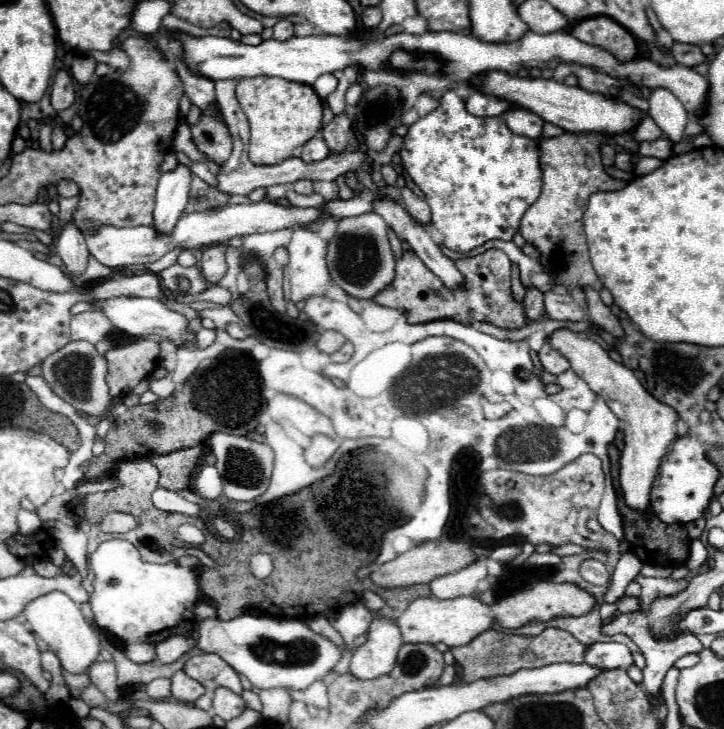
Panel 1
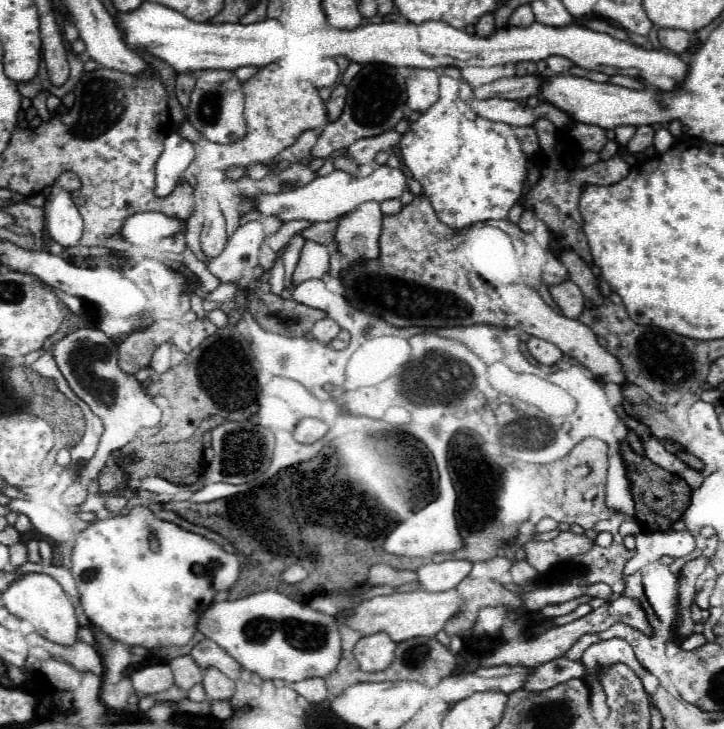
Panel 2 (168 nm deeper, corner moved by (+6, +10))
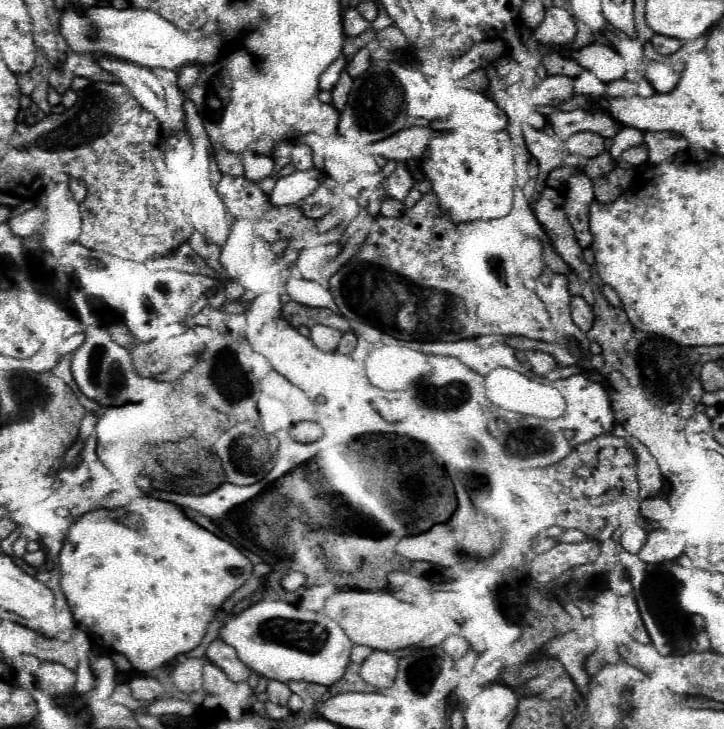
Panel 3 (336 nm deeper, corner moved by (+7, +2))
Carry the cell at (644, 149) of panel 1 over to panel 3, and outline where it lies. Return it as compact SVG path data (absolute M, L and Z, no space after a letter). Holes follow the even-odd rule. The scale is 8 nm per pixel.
M644 144L634 146L634 148L626 150L626 152L622 152L622 160L628 162L628 164L636 164L636 166L638 166L638 164L646 162L646 158L648 158L648 150L646 150Z

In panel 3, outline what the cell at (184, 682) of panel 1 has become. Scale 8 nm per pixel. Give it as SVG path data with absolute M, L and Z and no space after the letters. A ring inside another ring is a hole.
M186 658L172 672L174 686L184 694L192 694L200 690L202 688L202 666L204 666L204 658Z

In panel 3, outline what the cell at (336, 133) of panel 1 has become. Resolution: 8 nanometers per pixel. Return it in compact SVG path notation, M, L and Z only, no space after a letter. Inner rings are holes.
M342 70L340 80L338 80L338 84L334 86L334 90L332 90L332 106L334 106L336 110L344 110L350 88L352 88L352 78L350 78L350 74L348 74L346 70Z

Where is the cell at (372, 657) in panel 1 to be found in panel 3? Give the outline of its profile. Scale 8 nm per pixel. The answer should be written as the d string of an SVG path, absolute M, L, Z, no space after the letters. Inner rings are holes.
M374 650L360 666L360 676L370 686L390 688L398 672L398 658L392 652Z

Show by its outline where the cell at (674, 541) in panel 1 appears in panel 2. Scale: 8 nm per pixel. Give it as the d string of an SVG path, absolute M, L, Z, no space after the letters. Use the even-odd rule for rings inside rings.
M621 442L621 458L627 470L627 480L631 484L631 496L635 500L635 520L641 524L643 532L667 532L671 524L683 516L691 504L691 488L683 478L663 470L653 464L647 456L635 454L627 442Z

